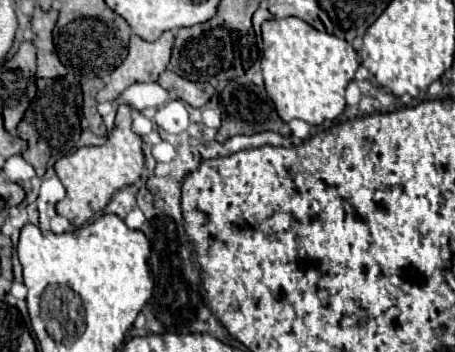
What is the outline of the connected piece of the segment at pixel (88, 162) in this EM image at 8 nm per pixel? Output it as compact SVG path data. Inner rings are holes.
M119 105L115 129L107 137L107 141L99 147L81 147L73 155L61 157L55 163L57 177L67 189L67 197L57 203L57 213L67 217L75 227L93 219L95 213L103 211L109 203L111 195L127 185L133 185L143 173L143 151L141 137L131 131L131 107Z

